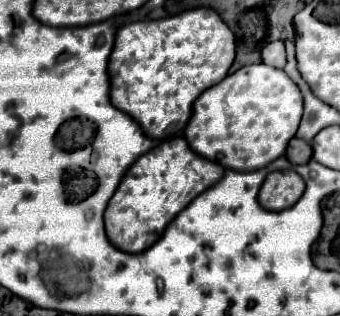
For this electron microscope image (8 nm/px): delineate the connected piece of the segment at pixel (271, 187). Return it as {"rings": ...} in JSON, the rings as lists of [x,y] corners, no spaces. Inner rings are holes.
{"rings":[[[295,169],[287,171],[273,171],[265,177],[265,183],[259,191],[259,203],[263,209],[281,211],[293,207],[301,193],[305,191],[305,183]]]}

